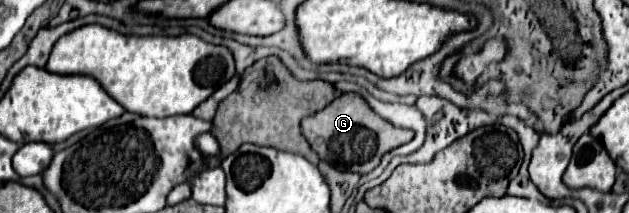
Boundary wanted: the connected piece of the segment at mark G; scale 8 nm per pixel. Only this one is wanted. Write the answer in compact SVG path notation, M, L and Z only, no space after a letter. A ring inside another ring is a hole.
M340 94L324 110L304 118L300 128L320 160L332 164L338 170L350 170L358 174L368 174L374 170L386 152L406 144L414 136L412 130L396 128L386 124L386 120L380 120L380 116L374 116L374 112L368 110L366 100L358 94Z

